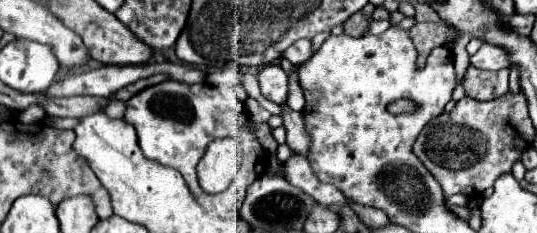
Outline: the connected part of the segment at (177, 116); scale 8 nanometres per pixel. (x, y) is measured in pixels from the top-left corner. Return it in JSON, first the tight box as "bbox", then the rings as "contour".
{"bbox":[124,80,226,210],"contour":[[[166,80],[158,86],[150,86],[138,92],[136,96],[132,96],[126,102],[126,112],[124,112],[124,120],[132,124],[138,134],[138,144],[144,156],[178,170],[184,176],[198,204],[206,210],[208,210],[208,194],[198,184],[196,164],[204,156],[206,146],[212,140],[220,138],[220,134],[226,130],[226,128],[220,128],[218,122],[214,120],[218,102],[222,102],[220,94],[208,84],[190,86],[184,82]]]}

